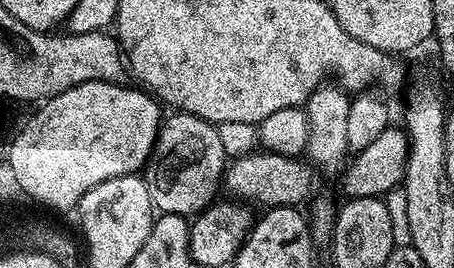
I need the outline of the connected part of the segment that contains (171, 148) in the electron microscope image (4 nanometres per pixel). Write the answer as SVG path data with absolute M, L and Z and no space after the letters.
M194 114L170 115L162 121L149 161L143 167L147 196L161 214L196 216L218 197L217 186L219 190L227 169L223 143L214 123Z

